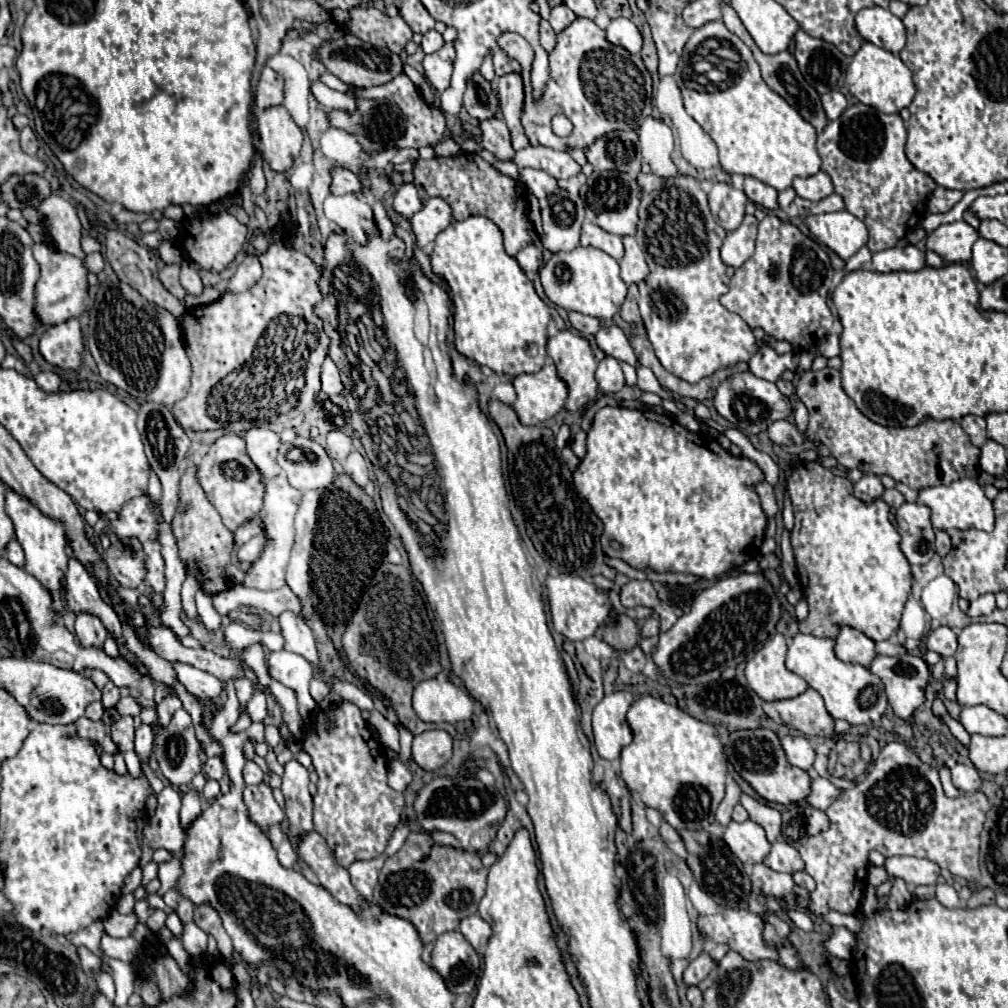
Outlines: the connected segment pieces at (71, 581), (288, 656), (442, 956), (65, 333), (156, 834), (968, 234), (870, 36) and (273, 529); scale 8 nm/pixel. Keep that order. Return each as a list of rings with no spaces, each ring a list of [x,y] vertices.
[[[70,556],[68,558],[68,568],[64,572],[64,580],[62,580],[62,588],[64,588],[64,600],[66,600],[66,606],[72,610],[72,612],[94,612],[100,616],[100,620],[104,620],[104,626],[106,630],[110,630],[116,640],[118,640],[118,646],[120,646],[120,656],[128,658],[130,662],[134,662],[142,672],[146,672],[146,668],[136,660],[136,656],[132,652],[128,652],[124,646],[122,646],[122,632],[120,632],[120,620],[116,616],[116,612],[112,610],[112,606],[104,604],[100,600],[100,594],[98,594],[98,588],[96,584],[92,582],[92,578],[88,576],[86,568],[74,558]]]
[[[280,650],[280,652],[270,652],[268,672],[274,680],[282,682],[284,686],[288,686],[296,692],[300,716],[304,720],[310,718],[314,714],[314,710],[318,708],[318,704],[312,700],[312,696],[308,692],[308,682],[312,678],[312,664],[308,664],[308,660],[304,660],[302,656]]]
[[[444,932],[436,938],[430,964],[452,994],[470,994],[476,988],[480,958],[460,932]]]
[[[70,318],[64,324],[50,326],[40,336],[40,354],[60,370],[78,372],[84,362],[84,334],[80,318]]]
[[[166,786],[158,794],[156,814],[144,826],[142,854],[139,862],[141,868],[151,860],[153,853],[159,848],[166,848],[168,852],[182,850],[184,832],[180,828],[178,812],[180,812],[180,794],[172,786]]]
[[[964,220],[942,224],[926,236],[926,250],[936,252],[944,262],[968,262],[978,232]]]
[[[880,6],[864,8],[856,14],[860,36],[892,54],[900,54],[906,46],[906,28],[898,16]]]
[[[276,476],[266,482],[264,506],[260,510],[260,516],[264,522],[264,532],[266,532],[266,546],[264,546],[262,554],[258,556],[258,560],[252,562],[252,566],[246,570],[242,586],[256,588],[256,590],[278,590],[286,584],[284,574],[286,574],[286,566],[288,566],[288,558],[290,558],[290,548],[294,542],[294,514],[298,510],[300,498],[302,498],[300,490],[292,488],[284,476]]]

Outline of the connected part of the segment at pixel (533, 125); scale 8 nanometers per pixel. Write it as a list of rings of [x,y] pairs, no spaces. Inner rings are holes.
[[[577,17],[566,30],[558,34],[558,46],[550,54],[550,82],[540,98],[534,98],[530,84],[532,46],[520,34],[514,32],[500,34],[498,46],[506,52],[508,58],[514,58],[522,66],[526,90],[522,126],[532,146],[542,144],[554,150],[566,150],[568,146],[574,146],[584,150],[588,148],[588,144],[592,144],[606,132],[638,128],[640,122],[652,114],[650,108],[652,80],[642,60],[634,60],[634,56],[628,50],[610,44],[604,38],[604,30],[590,19]],[[612,50],[614,50],[614,64],[612,64]],[[584,56],[586,56],[586,92],[580,78],[580,64]],[[554,114],[564,114],[574,124],[574,130],[568,138],[558,138],[552,132],[550,118]]]

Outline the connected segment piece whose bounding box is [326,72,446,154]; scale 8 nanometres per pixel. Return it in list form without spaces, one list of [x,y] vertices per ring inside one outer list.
[[[402,72],[394,80],[372,88],[354,88],[356,110],[328,110],[328,122],[334,128],[356,136],[364,152],[376,154],[384,148],[422,148],[436,146],[444,140],[444,114],[440,108],[430,108],[418,94],[412,80]]]

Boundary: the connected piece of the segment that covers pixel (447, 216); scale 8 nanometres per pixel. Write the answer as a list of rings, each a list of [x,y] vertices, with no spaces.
[[[430,198],[422,210],[410,218],[416,246],[426,248],[452,222],[452,210],[442,198]]]

